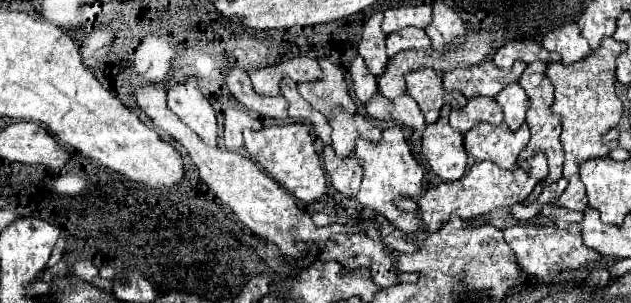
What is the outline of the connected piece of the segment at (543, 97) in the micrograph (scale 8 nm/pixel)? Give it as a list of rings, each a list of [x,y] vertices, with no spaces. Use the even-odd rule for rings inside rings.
[[[533,61],[527,65],[527,69],[523,71],[521,79],[519,79],[519,85],[525,89],[527,97],[529,97],[529,109],[527,109],[527,125],[531,129],[531,139],[529,139],[529,145],[521,151],[519,155],[519,161],[523,163],[527,157],[535,155],[537,151],[543,151],[549,159],[549,177],[533,191],[533,195],[529,199],[525,199],[525,203],[531,203],[535,201],[535,197],[541,193],[543,185],[545,183],[551,183],[551,181],[557,181],[561,177],[561,165],[563,165],[563,147],[561,147],[561,141],[559,141],[559,135],[561,135],[561,123],[559,119],[549,111],[551,103],[553,103],[553,85],[549,83],[549,79],[545,77],[545,63],[543,61]]]

